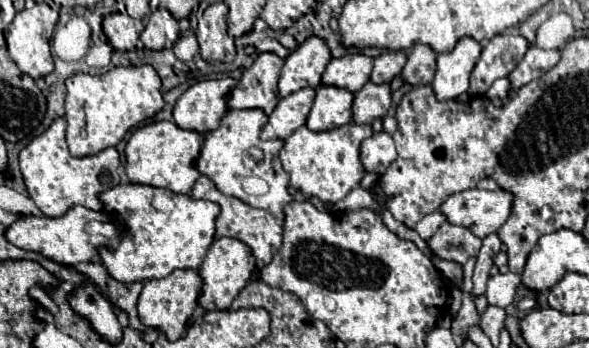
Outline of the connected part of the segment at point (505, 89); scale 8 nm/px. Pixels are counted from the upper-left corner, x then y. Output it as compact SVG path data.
M503 77L503 79L497 79L497 81L489 87L489 91L485 93L485 97L487 97L487 99L495 99L495 97L499 97L499 99L507 99L511 93L513 93L513 89L511 89L511 81L509 81L507 77Z

